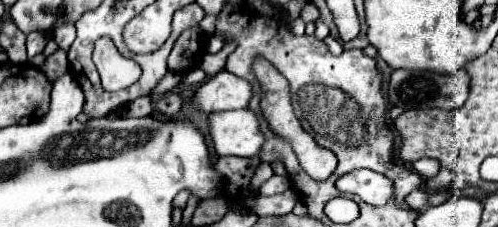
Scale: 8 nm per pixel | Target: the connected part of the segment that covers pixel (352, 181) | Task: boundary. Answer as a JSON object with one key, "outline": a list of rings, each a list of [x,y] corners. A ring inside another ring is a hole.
{"outline":[[[354,170],[344,178],[338,178],[336,188],[342,194],[360,196],[364,202],[372,206],[384,206],[392,196],[392,180],[386,180],[372,170]]]}

